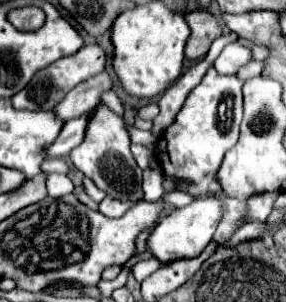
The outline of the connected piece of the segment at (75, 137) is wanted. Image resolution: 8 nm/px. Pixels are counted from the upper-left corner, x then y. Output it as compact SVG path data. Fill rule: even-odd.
M87 111L75 119L69 119L65 123L63 131L59 133L59 139L51 147L47 147L47 153L51 157L67 157L77 145L81 145L83 137L85 137L85 129L91 121L91 115L93 115L93 111Z

